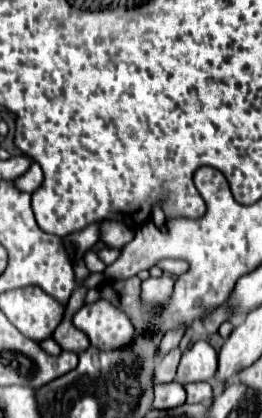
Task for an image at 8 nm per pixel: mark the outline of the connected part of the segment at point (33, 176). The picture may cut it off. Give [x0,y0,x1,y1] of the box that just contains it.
[16,162,44,190]

